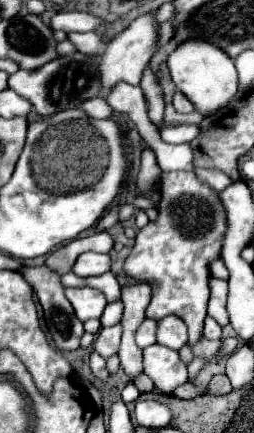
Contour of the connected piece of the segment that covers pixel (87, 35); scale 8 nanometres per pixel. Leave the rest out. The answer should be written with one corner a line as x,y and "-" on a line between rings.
71,32
67,34
67,40
83,54
93,54
97,56
99,54
99,44
101,44
101,38
97,32

